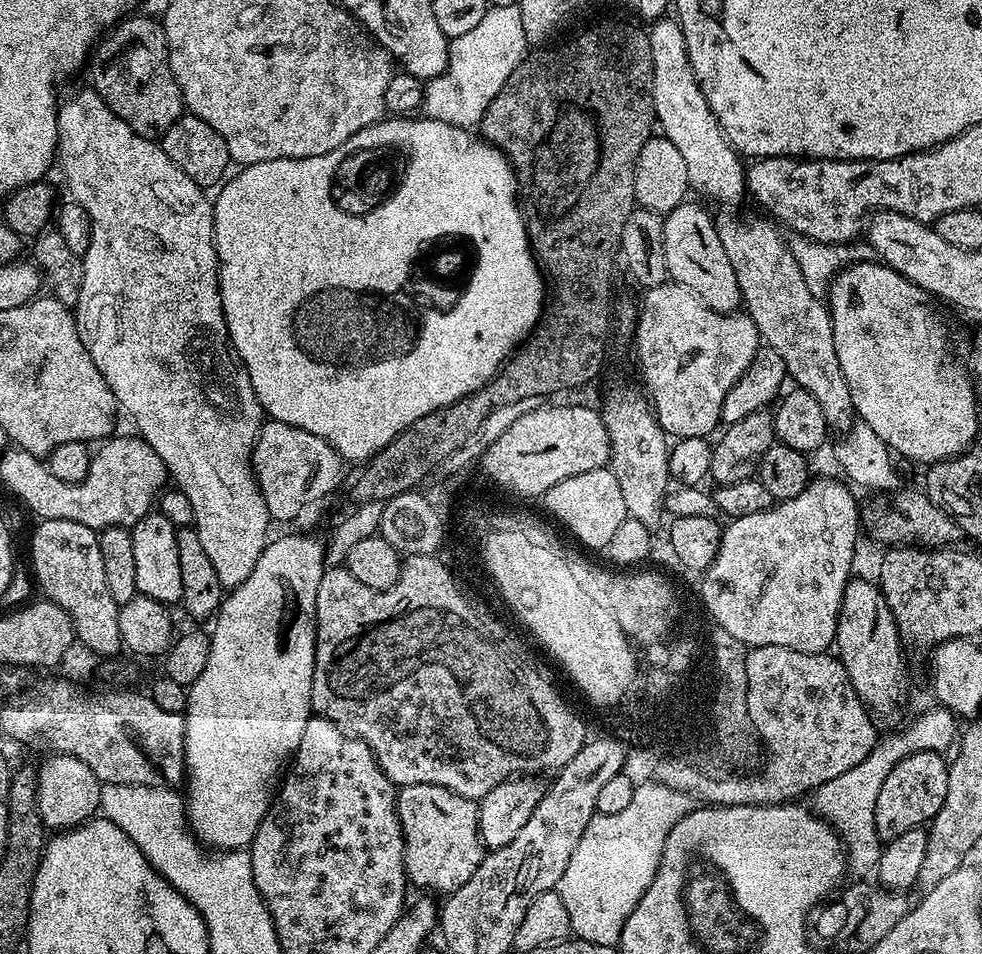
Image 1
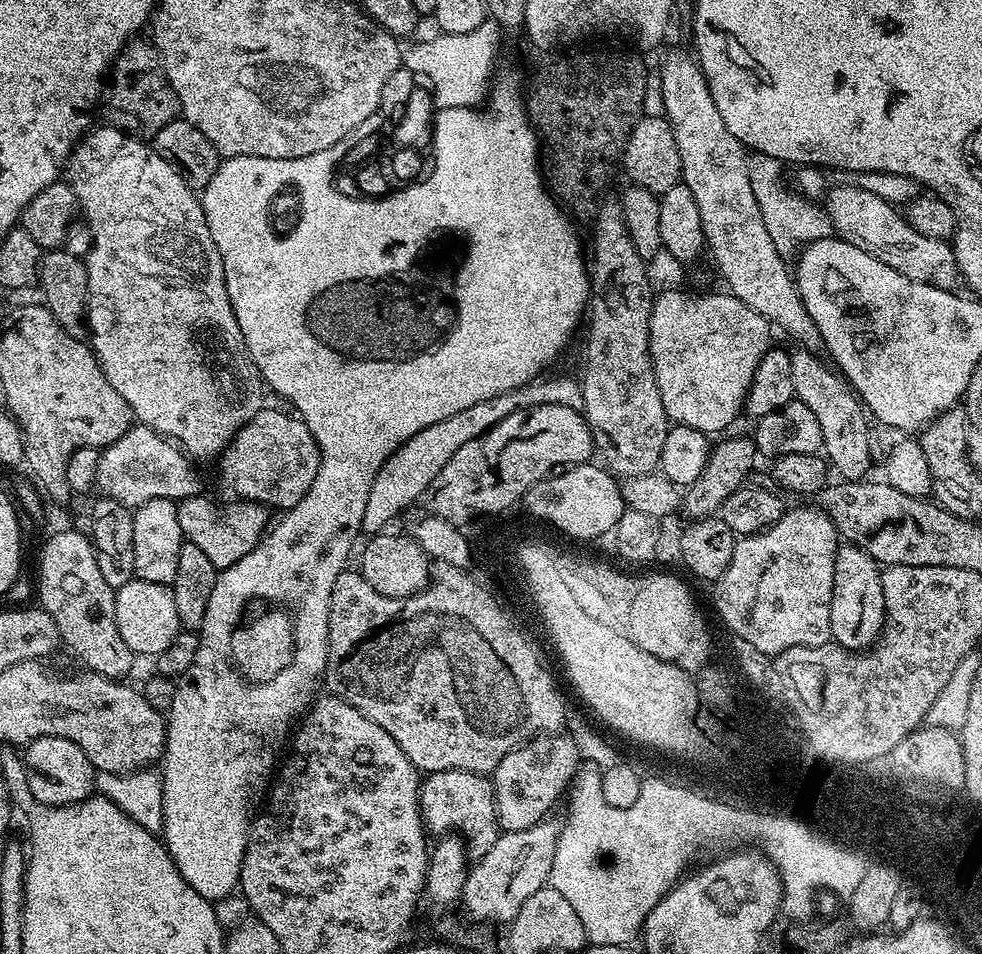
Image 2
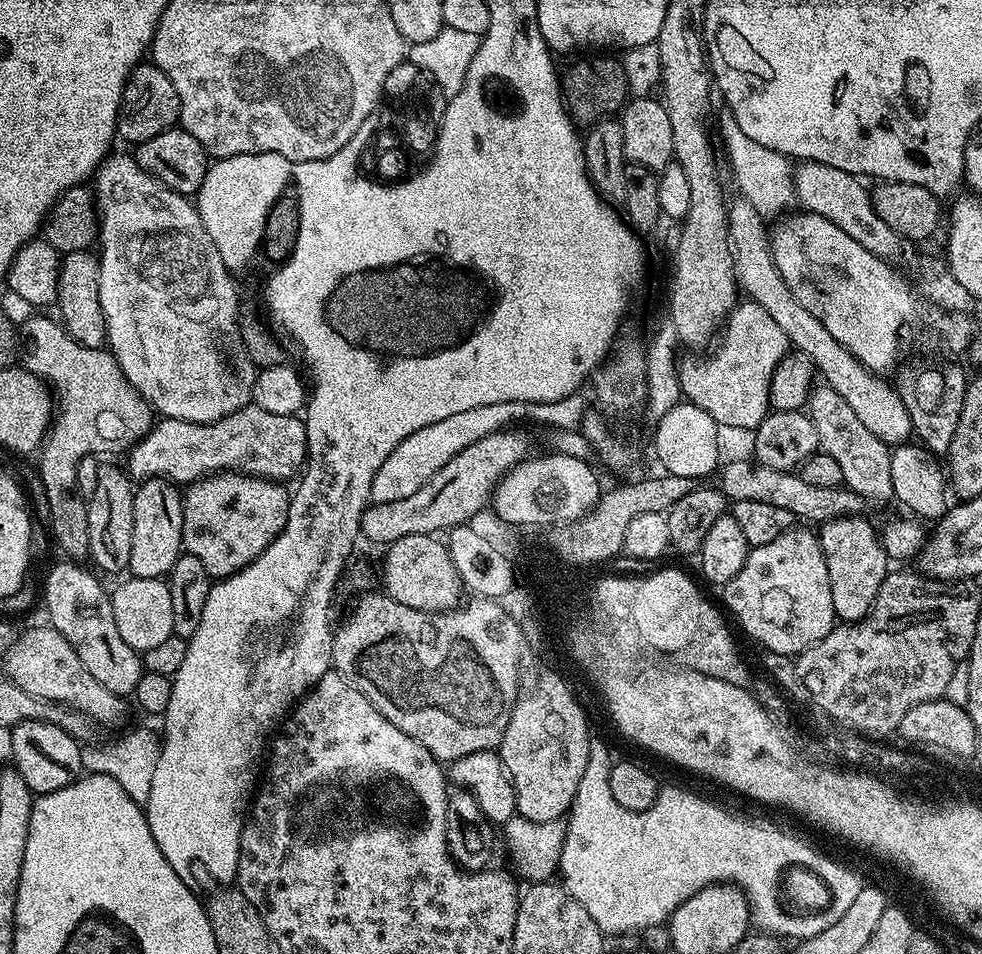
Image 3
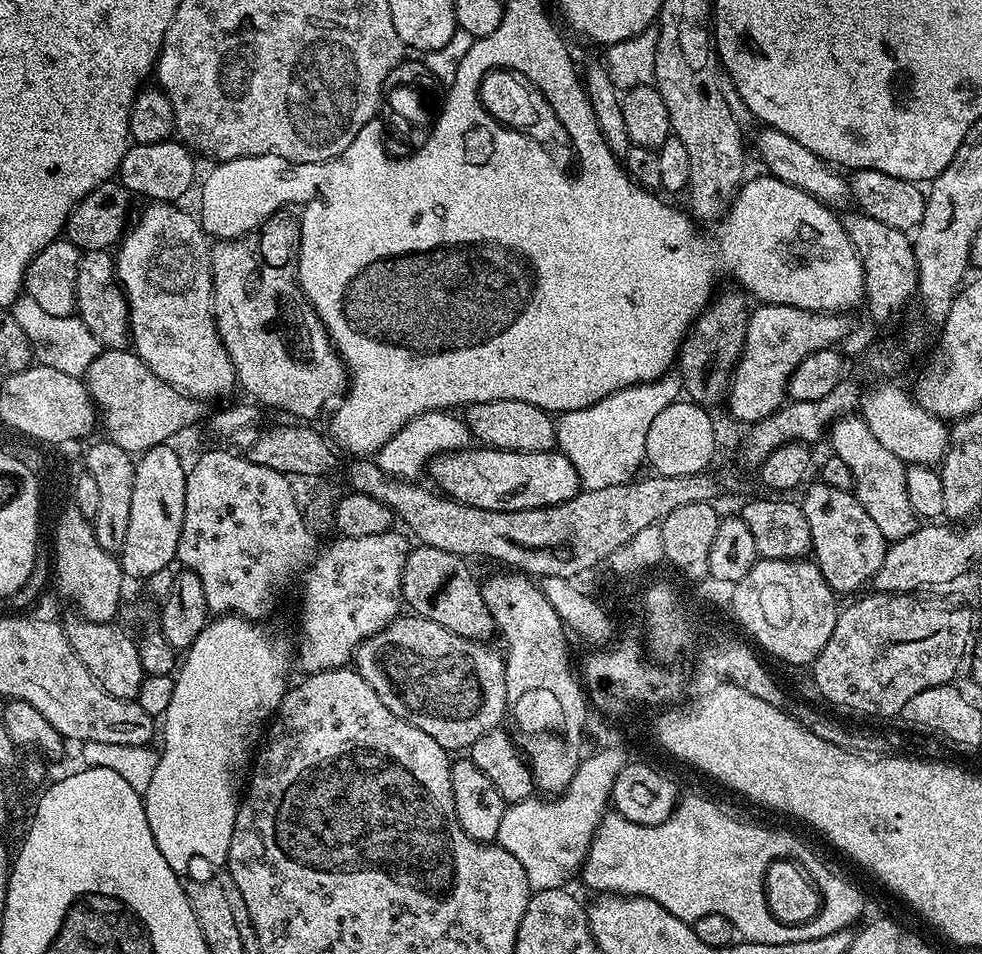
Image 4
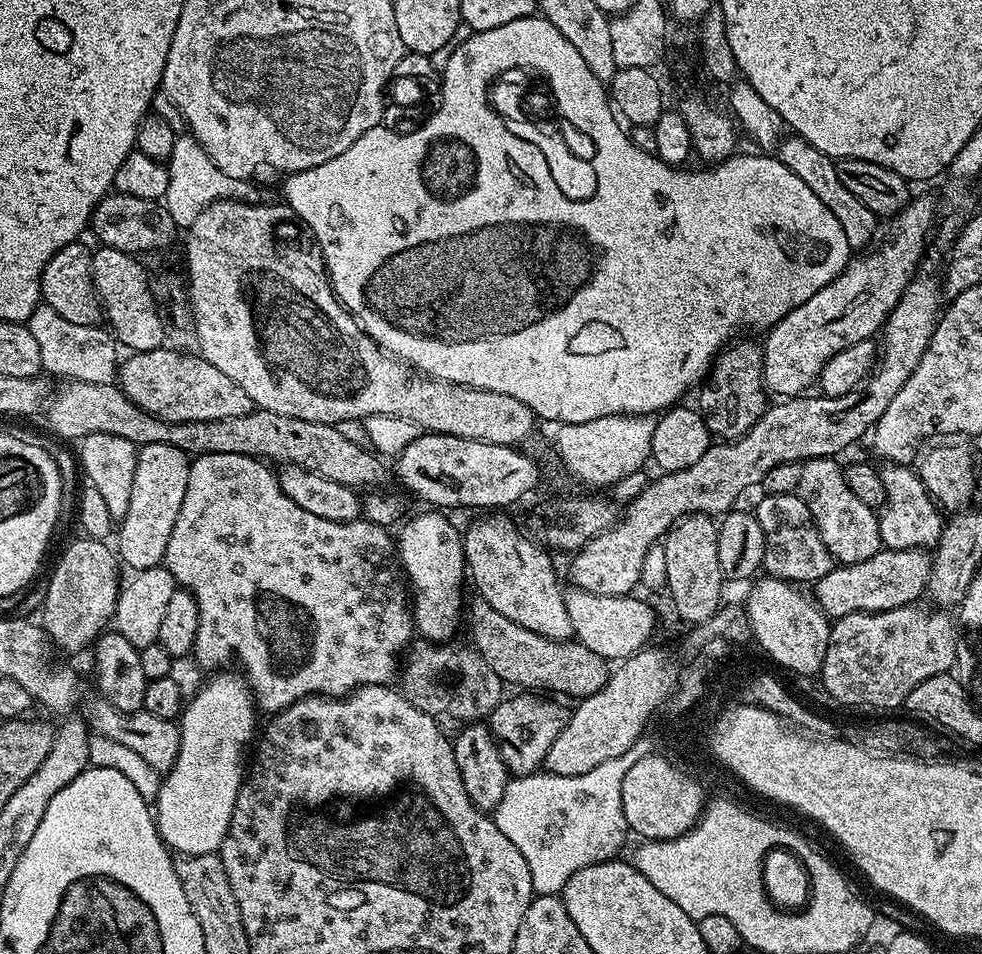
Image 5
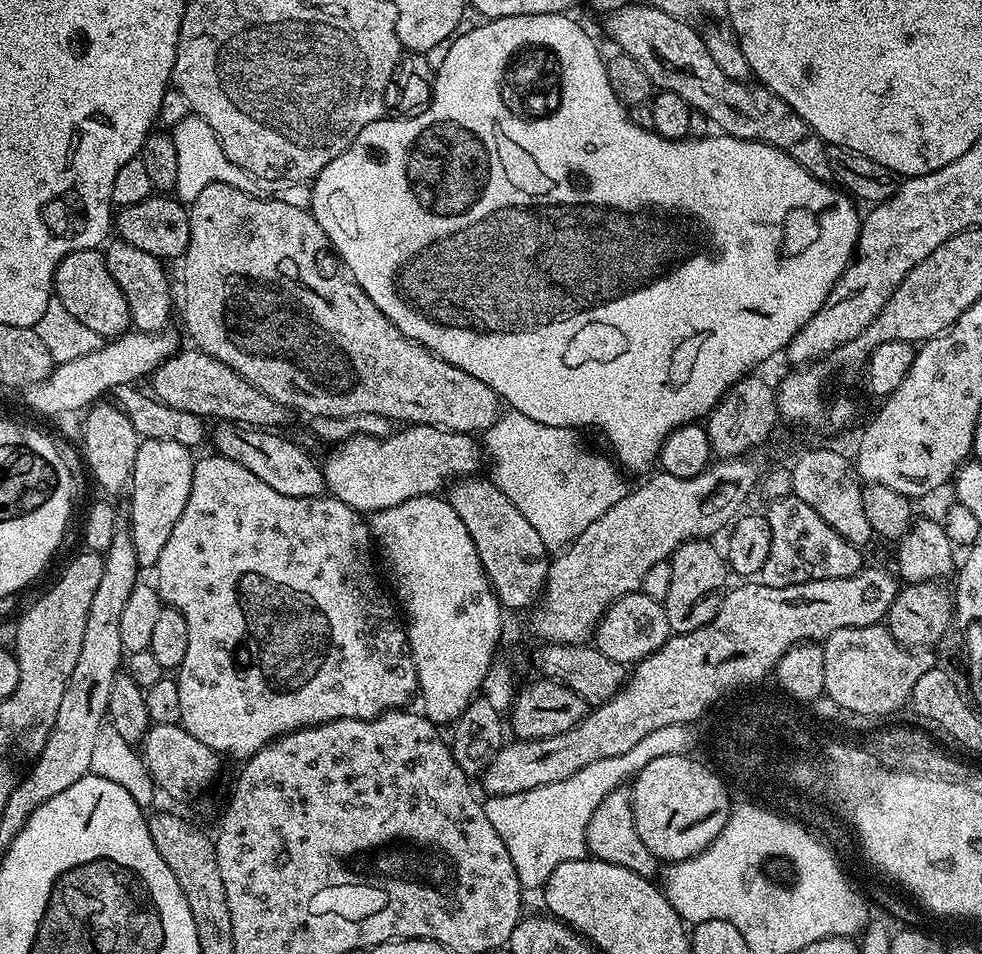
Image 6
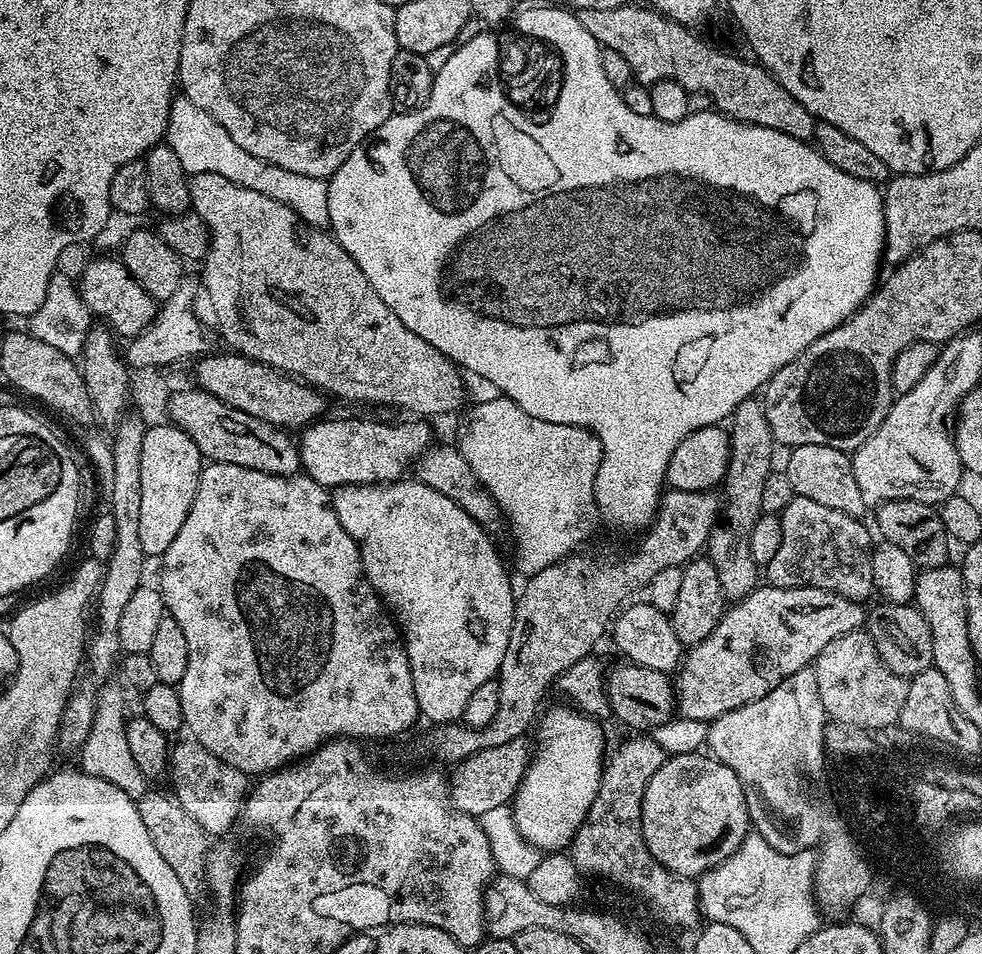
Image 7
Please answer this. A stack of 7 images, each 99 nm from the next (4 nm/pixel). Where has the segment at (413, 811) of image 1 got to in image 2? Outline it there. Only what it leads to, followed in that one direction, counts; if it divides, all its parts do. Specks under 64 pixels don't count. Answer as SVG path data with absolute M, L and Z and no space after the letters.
M442 770L429 772L423 777L420 786L420 816L424 820L424 827L429 833L444 834L451 830L459 835L468 848L468 855L473 861L478 861L494 846L494 842L502 835L502 829L496 817L496 792L492 788L492 781L487 775L466 770Z

